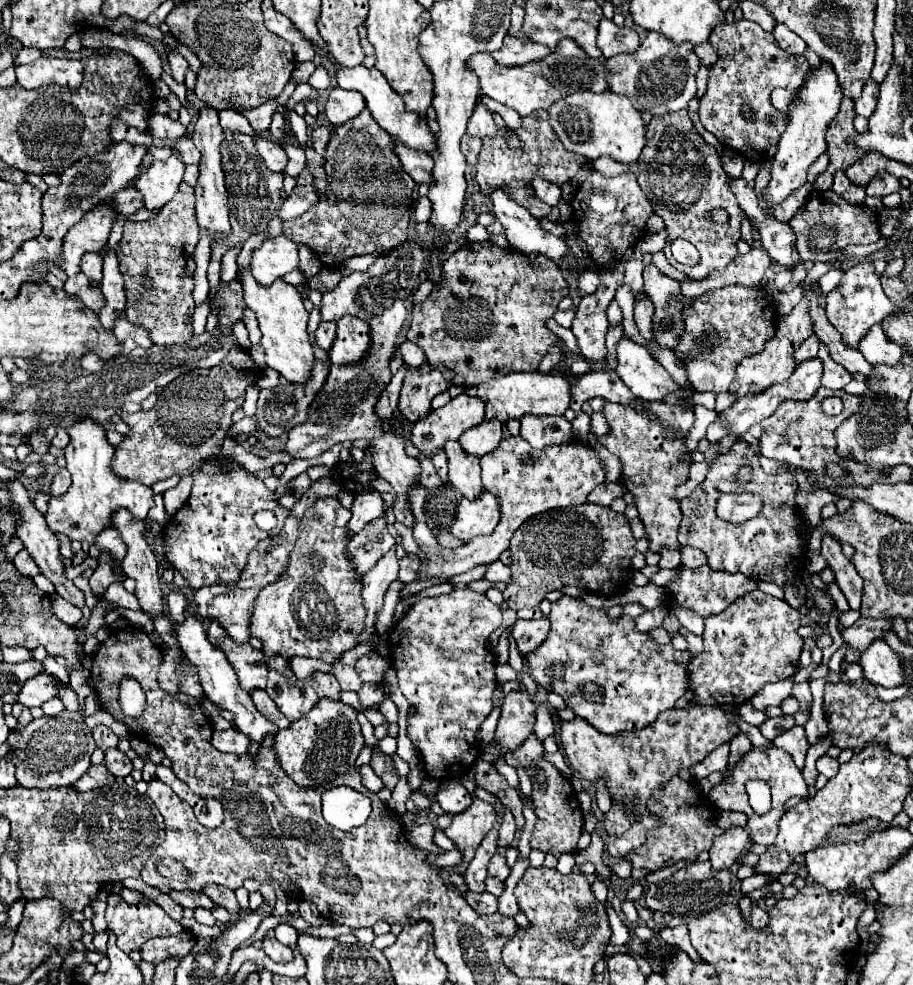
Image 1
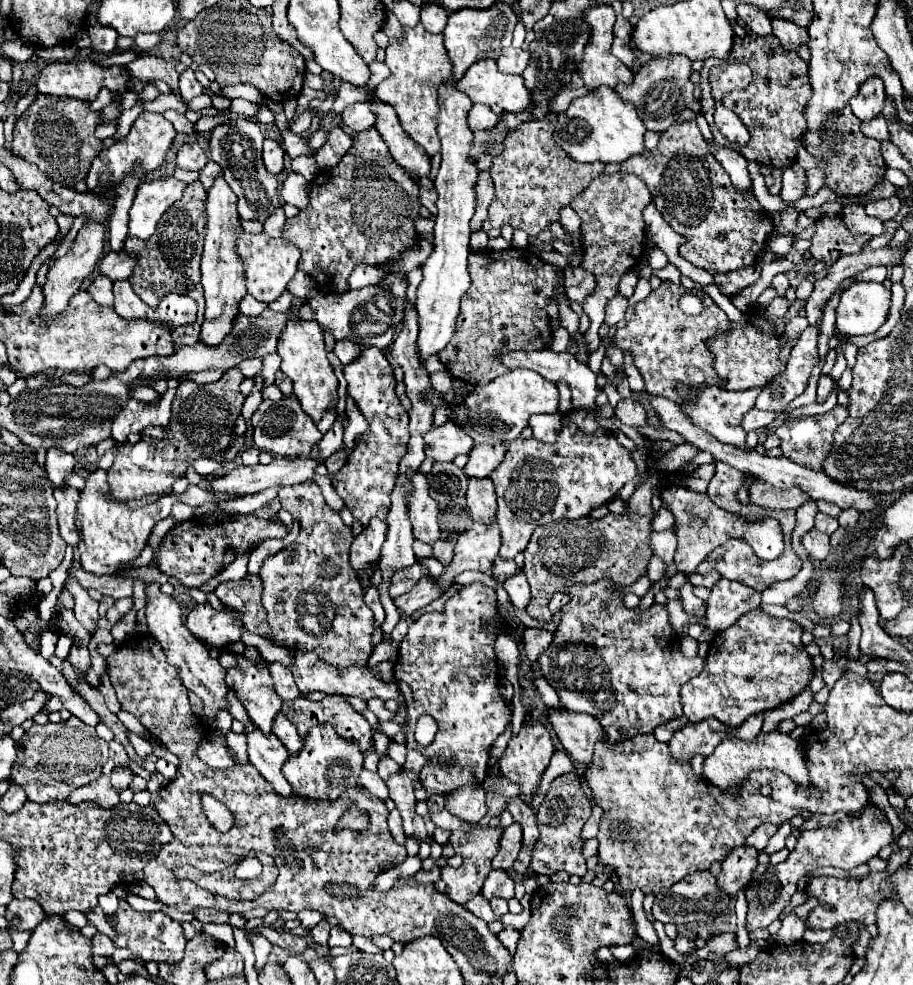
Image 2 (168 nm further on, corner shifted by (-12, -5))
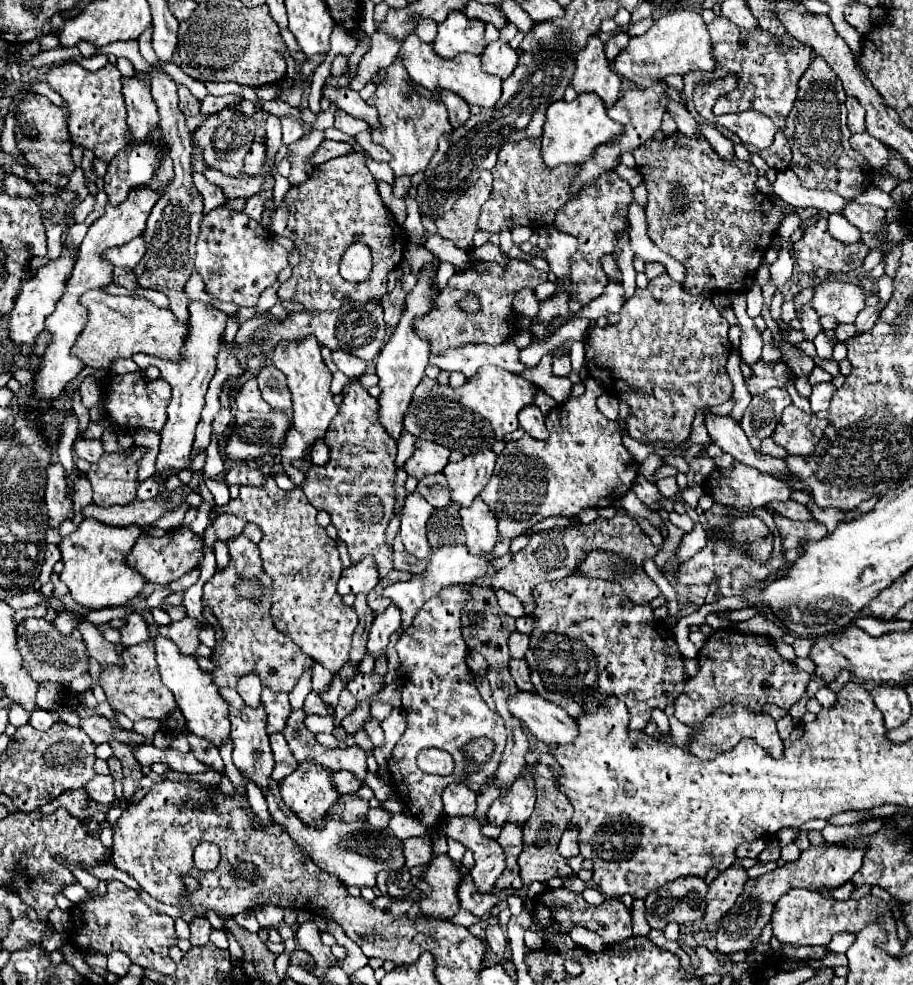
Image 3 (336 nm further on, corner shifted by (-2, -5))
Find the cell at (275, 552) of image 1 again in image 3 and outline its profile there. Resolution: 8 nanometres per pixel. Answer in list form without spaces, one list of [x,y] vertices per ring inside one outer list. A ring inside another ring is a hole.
[[[185,617],[181,621],[175,621],[175,623],[169,623],[165,627],[159,627],[157,633],[167,637],[167,639],[171,639],[179,647],[179,651],[183,655],[195,655],[197,645],[199,645],[199,637],[197,637],[199,623],[195,619]]]

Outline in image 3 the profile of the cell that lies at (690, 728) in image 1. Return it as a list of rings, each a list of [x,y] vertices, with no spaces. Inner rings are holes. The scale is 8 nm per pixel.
[[[519,691],[507,699],[507,709],[545,745],[571,743],[577,735],[575,719],[541,695]]]

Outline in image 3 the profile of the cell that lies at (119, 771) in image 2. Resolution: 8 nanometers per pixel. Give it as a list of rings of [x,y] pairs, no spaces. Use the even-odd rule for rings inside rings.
[[[97,775],[83,787],[87,791],[87,797],[97,801],[97,803],[113,803],[115,793],[113,793],[113,777],[111,775]]]

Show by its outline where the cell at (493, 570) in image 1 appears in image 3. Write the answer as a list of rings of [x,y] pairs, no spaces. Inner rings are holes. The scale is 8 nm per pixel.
[[[495,591],[495,595],[497,595],[499,607],[501,607],[501,611],[503,611],[505,615],[511,615],[511,617],[515,617],[515,619],[527,615],[523,603],[519,603],[519,599],[515,599],[515,595],[511,595],[511,593],[507,593],[507,591]]]

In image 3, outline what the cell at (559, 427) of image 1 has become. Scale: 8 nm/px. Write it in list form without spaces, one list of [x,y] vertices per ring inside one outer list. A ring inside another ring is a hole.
[[[527,405],[523,411],[519,411],[519,427],[523,427],[533,439],[547,439],[549,435],[545,429],[545,417],[537,405]]]

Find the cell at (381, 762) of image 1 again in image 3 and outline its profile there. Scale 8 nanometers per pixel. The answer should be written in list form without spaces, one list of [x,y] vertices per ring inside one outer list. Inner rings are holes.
[[[411,837],[403,841],[403,853],[405,853],[405,865],[409,869],[417,865],[427,865],[433,859],[431,841],[425,837]]]

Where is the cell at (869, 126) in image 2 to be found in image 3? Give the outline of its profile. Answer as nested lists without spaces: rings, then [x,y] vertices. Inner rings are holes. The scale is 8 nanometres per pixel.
[[[855,133],[855,135],[851,135],[851,147],[855,151],[859,151],[869,161],[869,165],[875,171],[881,171],[885,167],[885,163],[889,161],[887,147],[881,141],[877,141],[871,135],[867,135],[867,133]]]

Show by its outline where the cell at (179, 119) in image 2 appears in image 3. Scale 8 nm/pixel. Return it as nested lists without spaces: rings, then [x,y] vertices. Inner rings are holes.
[[[223,109],[223,111],[217,111],[213,115],[209,115],[201,127],[193,133],[193,139],[195,143],[203,149],[203,157],[205,157],[205,163],[229,177],[241,177],[241,167],[243,167],[243,157],[247,155],[251,143],[253,143],[253,137],[255,137],[255,123],[251,117],[243,115],[241,111],[237,109]]]

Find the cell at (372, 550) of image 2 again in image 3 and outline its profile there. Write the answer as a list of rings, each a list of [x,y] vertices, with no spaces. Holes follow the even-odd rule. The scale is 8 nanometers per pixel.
[[[363,559],[363,563],[351,565],[349,569],[343,569],[343,575],[339,579],[337,585],[337,593],[339,595],[357,595],[357,593],[369,593],[371,589],[375,589],[379,583],[379,573],[375,567],[375,561],[371,559]]]

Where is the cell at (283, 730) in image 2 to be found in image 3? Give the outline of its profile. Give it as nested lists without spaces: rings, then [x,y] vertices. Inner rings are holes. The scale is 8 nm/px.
[[[275,733],[275,735],[269,735],[271,739],[271,749],[273,749],[273,755],[275,755],[275,769],[273,769],[273,775],[271,779],[275,783],[281,783],[287,775],[291,775],[297,767],[297,759],[291,755],[289,751],[289,745],[285,741],[285,737],[281,733]]]

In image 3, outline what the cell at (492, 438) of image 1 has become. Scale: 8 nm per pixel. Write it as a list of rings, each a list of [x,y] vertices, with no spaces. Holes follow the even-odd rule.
[[[485,451],[477,455],[467,455],[459,463],[447,463],[443,475],[447,477],[447,487],[451,491],[451,501],[459,507],[469,507],[475,497],[481,495],[483,487],[489,483],[495,467],[495,453]]]

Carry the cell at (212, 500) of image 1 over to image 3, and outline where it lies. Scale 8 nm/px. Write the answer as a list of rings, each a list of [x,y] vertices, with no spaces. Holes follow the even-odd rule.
[[[187,527],[167,531],[159,539],[141,535],[135,541],[135,547],[127,553],[127,565],[131,569],[135,569],[139,575],[143,575],[149,583],[155,583],[155,585],[169,585],[171,581],[175,581],[181,575],[195,569],[199,565],[199,561],[201,561],[201,539],[197,535],[193,535]]]

